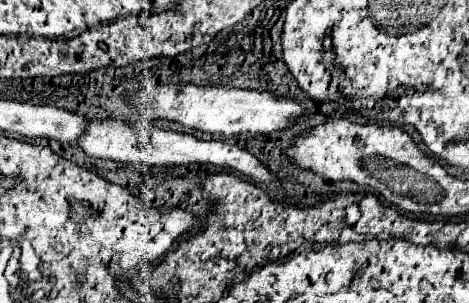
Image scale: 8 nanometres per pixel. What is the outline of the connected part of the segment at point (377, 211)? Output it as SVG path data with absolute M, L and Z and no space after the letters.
M372 194L364 197L359 203L361 217L353 226L353 230L371 237L377 237L382 232L385 207Z

